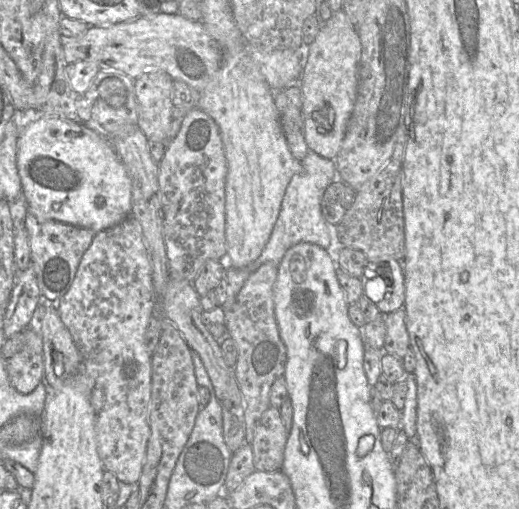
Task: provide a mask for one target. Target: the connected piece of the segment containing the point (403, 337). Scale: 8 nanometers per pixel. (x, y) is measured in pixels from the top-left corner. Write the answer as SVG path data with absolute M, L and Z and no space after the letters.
M400 308L383 315L386 326L384 352L402 360L410 348L409 334L405 324L405 310Z

